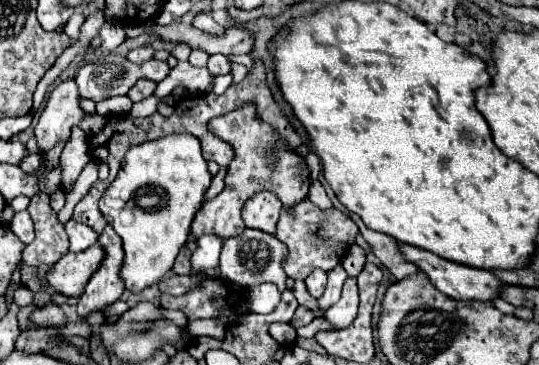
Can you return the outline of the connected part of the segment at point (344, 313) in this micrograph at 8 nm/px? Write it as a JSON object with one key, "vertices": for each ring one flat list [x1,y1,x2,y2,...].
{"vertices":[[347,278,339,302,333,304,333,306,325,312,325,318,327,318,327,322,329,322,333,328,347,328,347,326,351,326,351,322,355,322,357,306,359,306,357,280,355,280,355,278]]}

